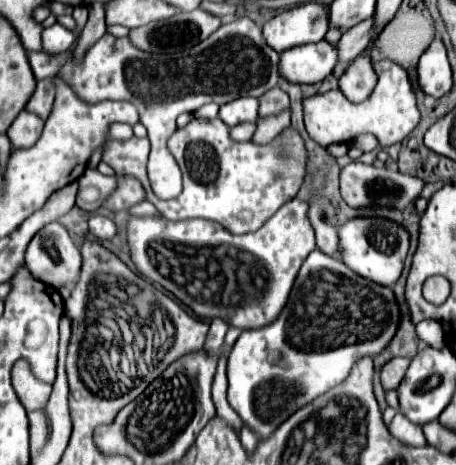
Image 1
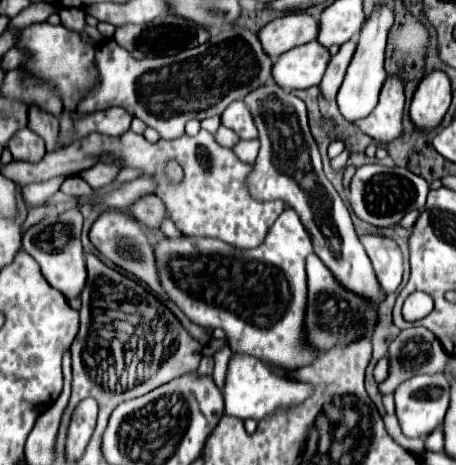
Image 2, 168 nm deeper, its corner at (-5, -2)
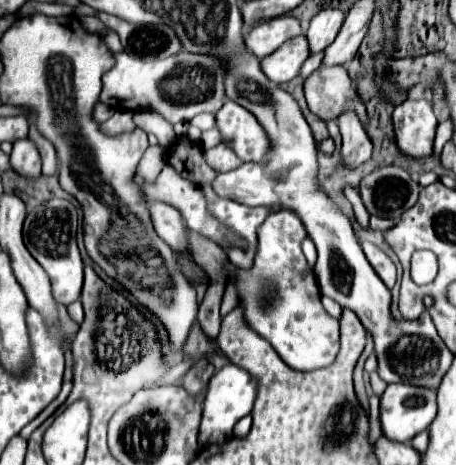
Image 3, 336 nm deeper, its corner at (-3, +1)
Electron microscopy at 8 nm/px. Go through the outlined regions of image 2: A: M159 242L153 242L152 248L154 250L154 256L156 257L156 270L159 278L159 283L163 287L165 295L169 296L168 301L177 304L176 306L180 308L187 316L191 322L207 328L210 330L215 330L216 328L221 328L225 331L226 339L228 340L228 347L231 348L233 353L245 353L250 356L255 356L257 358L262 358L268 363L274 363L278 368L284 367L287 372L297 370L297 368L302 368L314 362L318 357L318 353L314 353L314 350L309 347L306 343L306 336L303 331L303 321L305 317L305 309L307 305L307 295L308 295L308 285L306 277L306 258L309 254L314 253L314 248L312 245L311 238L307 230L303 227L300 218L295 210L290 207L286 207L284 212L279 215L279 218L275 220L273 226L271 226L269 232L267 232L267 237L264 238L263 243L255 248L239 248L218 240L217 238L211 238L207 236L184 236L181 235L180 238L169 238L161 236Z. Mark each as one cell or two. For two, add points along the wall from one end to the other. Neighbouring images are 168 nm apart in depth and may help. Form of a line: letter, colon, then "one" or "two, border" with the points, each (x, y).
A: one

